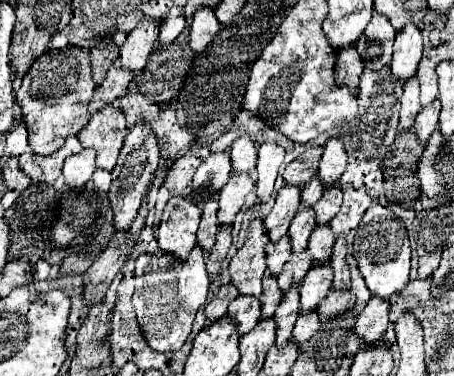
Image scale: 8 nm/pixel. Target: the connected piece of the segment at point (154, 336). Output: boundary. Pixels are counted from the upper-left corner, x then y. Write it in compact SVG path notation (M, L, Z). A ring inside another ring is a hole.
M195 247L185 263L157 249L155 253L139 255L135 265L145 265L137 275L133 293L133 309L143 337L147 339L149 347L157 353L179 351L191 333L197 309L207 301L209 275L205 271L201 247Z

